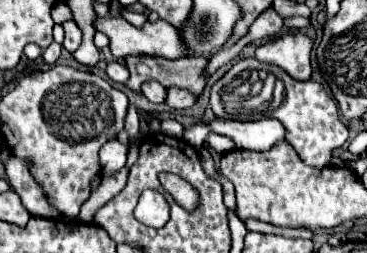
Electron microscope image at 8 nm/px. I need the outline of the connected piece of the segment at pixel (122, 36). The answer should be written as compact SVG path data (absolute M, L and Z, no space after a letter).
M105 17L105 19L95 19L95 27L99 31L103 31L109 39L111 39L111 53L117 59L125 59L127 55L159 55L159 57L167 57L167 59L177 59L177 57L189 57L189 49L183 41L183 35L179 29L175 29L173 25L167 25L163 19L155 21L155 23L145 23L143 29L133 27L131 23L127 23L123 17Z

